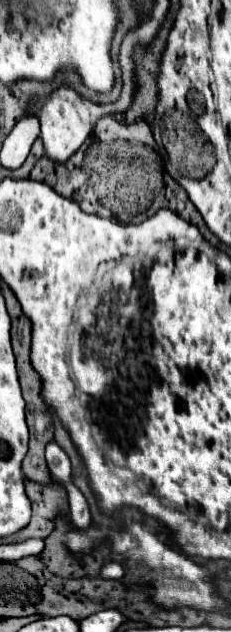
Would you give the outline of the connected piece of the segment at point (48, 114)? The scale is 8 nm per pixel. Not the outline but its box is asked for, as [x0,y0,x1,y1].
[39,87,135,163]

